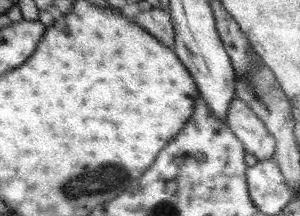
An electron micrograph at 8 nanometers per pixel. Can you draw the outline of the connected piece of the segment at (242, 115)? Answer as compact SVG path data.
M237 97L231 100L225 122L247 153L254 154L259 161L274 157L276 141L243 100Z

